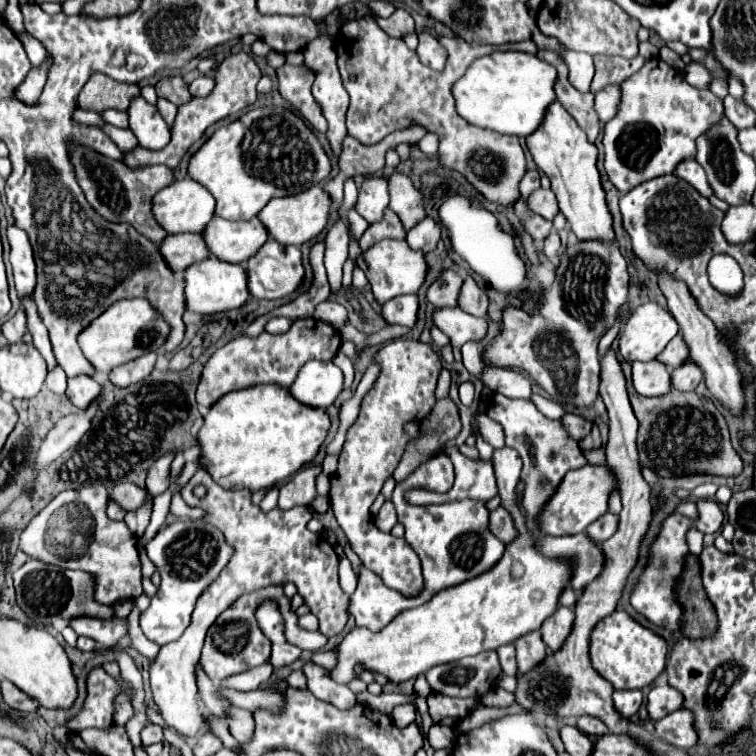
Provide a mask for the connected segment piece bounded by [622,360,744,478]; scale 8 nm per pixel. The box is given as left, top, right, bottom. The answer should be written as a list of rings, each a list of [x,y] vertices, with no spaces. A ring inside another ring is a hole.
[[[622,362],[622,370],[628,382],[628,394],[638,418],[638,452],[642,466],[652,468],[660,478],[682,478],[694,474],[708,476],[738,476],[744,468],[742,458],[732,448],[730,432],[724,416],[716,404],[698,396],[696,392],[672,390],[666,396],[646,398],[632,388],[630,380],[630,362]]]

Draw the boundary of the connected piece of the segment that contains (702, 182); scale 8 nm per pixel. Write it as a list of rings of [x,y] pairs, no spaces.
[[[684,160],[676,166],[676,172],[674,176],[686,180],[688,184],[692,184],[702,196],[712,196],[712,190],[706,182],[706,174],[704,174],[704,168],[696,162],[696,160]]]

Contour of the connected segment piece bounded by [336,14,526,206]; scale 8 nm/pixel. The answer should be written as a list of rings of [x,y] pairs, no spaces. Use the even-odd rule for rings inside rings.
[[[364,14],[348,24],[342,26],[342,38],[336,46],[338,64],[340,64],[340,74],[342,74],[342,82],[344,88],[350,94],[350,108],[348,108],[348,120],[346,120],[346,128],[348,128],[348,136],[360,140],[360,144],[378,144],[384,136],[388,136],[394,130],[406,130],[410,126],[422,126],[426,128],[426,132],[432,132],[438,136],[440,146],[438,146],[438,162],[442,168],[448,170],[456,170],[460,172],[488,202],[494,202],[498,206],[512,206],[516,204],[516,200],[520,200],[520,180],[526,172],[526,160],[524,160],[524,152],[522,146],[518,142],[518,136],[504,136],[492,130],[484,130],[478,126],[468,124],[466,120],[462,120],[456,110],[454,110],[454,98],[452,98],[452,82],[456,82],[468,68],[468,64],[484,54],[490,54],[492,50],[498,50],[498,46],[492,44],[468,44],[464,40],[460,40],[458,36],[438,36],[438,44],[448,52],[446,58],[446,66],[442,72],[436,72],[428,66],[424,66],[418,60],[418,54],[414,50],[410,50],[402,40],[398,38],[390,38],[378,24],[374,14]],[[476,150],[486,150],[490,152],[498,162],[500,162],[500,170],[498,174],[478,174],[470,160],[472,154]]]

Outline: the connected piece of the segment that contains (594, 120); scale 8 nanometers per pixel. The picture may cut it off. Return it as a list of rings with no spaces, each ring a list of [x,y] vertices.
[[[538,52],[538,56],[544,56],[540,60],[552,64],[554,68],[558,68],[558,78],[556,78],[556,96],[560,100],[560,104],[568,110],[568,114],[578,122],[578,126],[586,132],[588,140],[594,142],[598,136],[598,116],[592,108],[592,94],[582,94],[578,92],[570,82],[568,82],[568,70],[566,64],[562,62],[562,58],[556,52]]]

